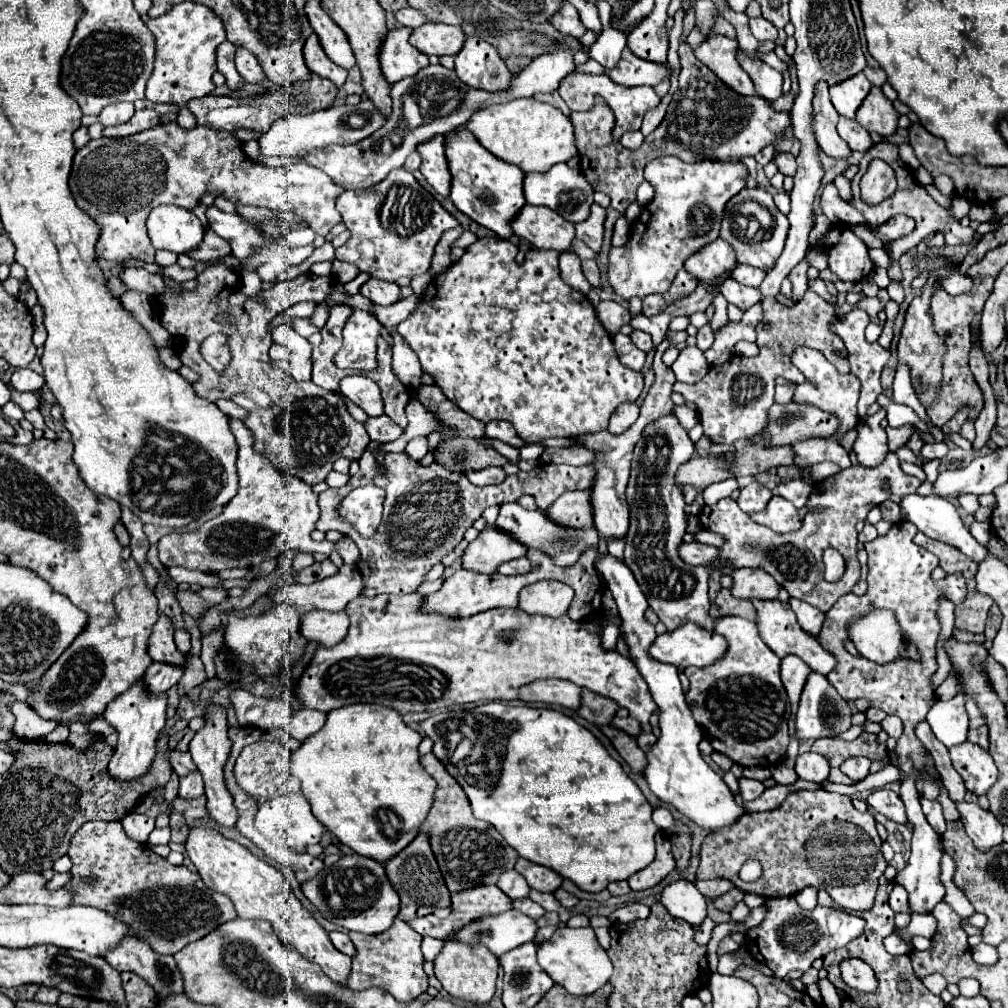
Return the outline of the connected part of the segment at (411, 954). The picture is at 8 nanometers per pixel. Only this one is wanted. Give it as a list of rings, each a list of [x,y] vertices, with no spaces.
[[[396,918],[390,930],[382,934],[368,936],[360,932],[348,932],[348,938],[358,950],[358,954],[352,960],[352,974],[348,978],[348,988],[366,990],[366,988],[376,986],[390,992],[400,1002],[412,1002],[428,990],[428,978],[422,970],[422,962],[424,962],[424,956],[420,952],[422,936],[414,932],[400,918]]]

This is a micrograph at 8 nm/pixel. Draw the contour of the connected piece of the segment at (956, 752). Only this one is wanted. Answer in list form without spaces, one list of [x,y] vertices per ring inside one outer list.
[[[962,742],[958,746],[952,746],[950,758],[954,770],[962,776],[966,788],[976,796],[986,794],[986,790],[998,778],[998,768],[992,756],[972,742]]]

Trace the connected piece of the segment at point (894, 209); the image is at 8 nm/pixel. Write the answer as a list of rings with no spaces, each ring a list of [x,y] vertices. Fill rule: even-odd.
[[[880,142],[880,144],[876,144],[872,150],[868,150],[868,152],[864,154],[864,158],[862,158],[862,162],[860,162],[860,170],[858,170],[858,174],[854,176],[854,180],[852,180],[852,194],[854,194],[854,198],[852,198],[850,204],[852,204],[854,208],[858,208],[858,210],[864,214],[864,218],[868,220],[870,226],[880,226],[880,224],[888,222],[888,220],[890,220],[892,216],[896,216],[896,214],[906,214],[906,216],[910,216],[910,218],[916,220],[916,230],[914,230],[908,238],[900,238],[900,240],[894,240],[894,242],[892,242],[890,254],[892,254],[892,258],[896,258],[896,260],[898,260],[902,254],[906,254],[910,248],[918,246],[926,236],[936,234],[936,232],[942,232],[946,244],[950,244],[950,246],[960,246],[960,244],[972,244],[972,242],[974,242],[974,240],[972,240],[974,230],[972,230],[972,228],[962,228],[958,220],[954,220],[942,206],[938,206],[938,204],[934,202],[934,198],[926,192],[924,186],[916,184],[912,170],[900,160],[900,156],[898,156],[898,146],[896,146],[896,144]],[[874,158],[880,158],[880,160],[884,160],[886,164],[890,164],[890,166],[894,168],[896,178],[898,178],[898,188],[896,188],[896,192],[894,192],[888,200],[880,202],[878,206],[868,206],[868,204],[860,198],[860,178],[862,178],[864,172],[868,170],[868,162],[872,162]]]

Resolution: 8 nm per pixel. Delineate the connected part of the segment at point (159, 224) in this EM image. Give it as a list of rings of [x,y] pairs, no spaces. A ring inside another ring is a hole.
[[[172,204],[156,206],[148,214],[146,226],[154,248],[170,250],[176,254],[194,250],[204,236],[202,222],[190,210]]]

